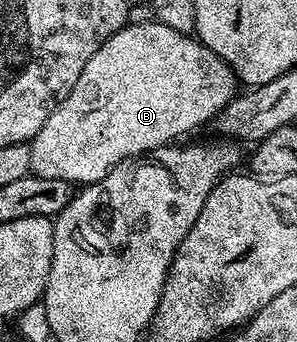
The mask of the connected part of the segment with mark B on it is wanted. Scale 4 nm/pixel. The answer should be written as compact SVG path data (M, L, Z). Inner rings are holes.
M160 21L146 24L127 24L122 29L117 30L108 40L104 40L104 44L100 44L100 48L96 48L92 60L88 60L88 64L84 64L84 72L80 72L80 80L76 80L72 92L68 92L68 96L54 109L52 116L48 116L48 120L44 120L44 128L40 128L40 132L36 132L36 136L29 143L31 171L41 178L64 180L71 184L98 182L104 176L108 176L108 172L116 164L129 158L139 158L140 155L152 152L161 146L177 143L181 139L178 138L181 134L186 134L189 130L204 125L205 122L213 123L222 113L222 109L236 97L239 86L240 83L235 78L230 65L224 60L220 60L220 56L216 56L216 52L203 46L197 37L176 32L176 28L168 28L168 24Z

